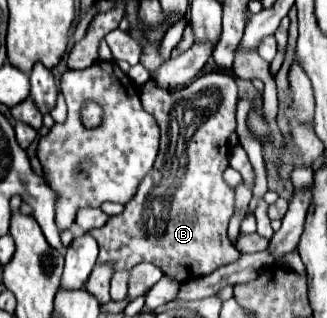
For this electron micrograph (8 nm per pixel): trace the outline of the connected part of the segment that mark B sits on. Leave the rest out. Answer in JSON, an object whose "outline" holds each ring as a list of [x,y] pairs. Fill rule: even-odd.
{"outline":[[[212,72],[212,74],[200,76],[190,86],[172,90],[172,92],[160,90],[152,80],[148,80],[144,86],[140,86],[140,100],[144,110],[156,118],[162,134],[156,166],[144,178],[144,184],[138,186],[136,196],[124,206],[124,212],[108,218],[108,222],[102,228],[90,230],[88,234],[92,234],[92,238],[96,238],[100,246],[98,264],[110,264],[114,272],[120,272],[120,270],[130,270],[140,262],[152,262],[164,272],[166,278],[182,284],[190,278],[212,274],[220,266],[232,264],[240,258],[240,252],[228,240],[228,222],[236,212],[234,188],[228,186],[222,178],[224,170],[228,168],[228,136],[236,130],[238,88],[232,76]],[[164,166],[168,168],[172,166],[170,174],[166,174],[166,178],[172,178],[172,182],[164,184],[164,186],[172,186],[172,190],[168,190],[170,194],[166,194],[164,188],[156,188],[156,184],[160,182],[160,170]]]}

